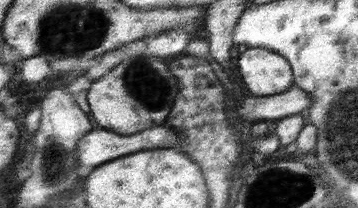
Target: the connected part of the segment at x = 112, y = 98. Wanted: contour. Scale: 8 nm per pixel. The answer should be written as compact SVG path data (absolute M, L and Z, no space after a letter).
M148 53L136 55L92 83L88 94L91 116L105 129L134 135L165 122L179 94L178 80L169 65Z

